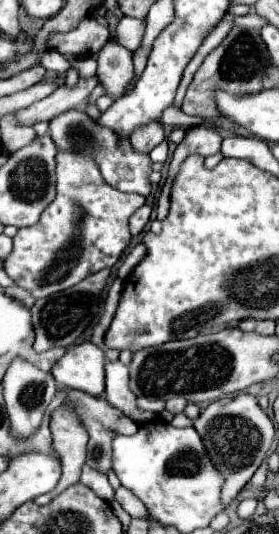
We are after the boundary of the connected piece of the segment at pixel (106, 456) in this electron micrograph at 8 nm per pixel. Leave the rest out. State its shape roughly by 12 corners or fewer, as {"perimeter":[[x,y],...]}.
{"perimeter":[[69,390],[87,432],[87,464],[107,474],[111,442],[139,424],[105,398]]}

